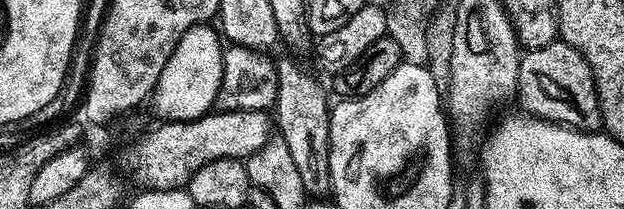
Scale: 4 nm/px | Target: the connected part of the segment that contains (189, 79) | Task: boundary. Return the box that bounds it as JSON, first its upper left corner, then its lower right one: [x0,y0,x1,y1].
[153,24,225,121]

